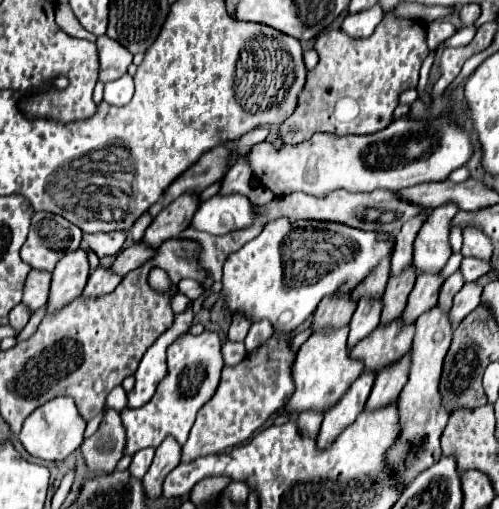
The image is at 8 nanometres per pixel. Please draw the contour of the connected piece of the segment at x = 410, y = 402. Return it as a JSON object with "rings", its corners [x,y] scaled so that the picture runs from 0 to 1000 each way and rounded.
{"rings":[[[876,601],[868,609],[860,609],[856,617],[844,617],[840,629],[832,633],[820,743],[796,786],[804,849],[772,892],[772,912],[784,923],[784,931],[792,935],[804,963],[816,959],[848,923],[856,923],[884,900],[880,864],[884,864],[888,841],[896,837],[900,813],[888,806],[888,798],[880,790],[876,758],[880,758],[880,735],[888,723],[888,703],[904,676],[904,656],[908,656],[908,640],[904,640],[896,617],[884,613]]]}

